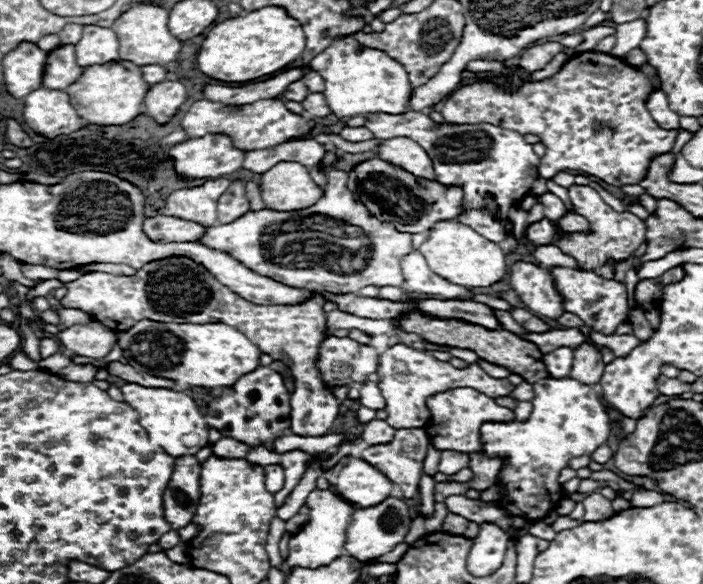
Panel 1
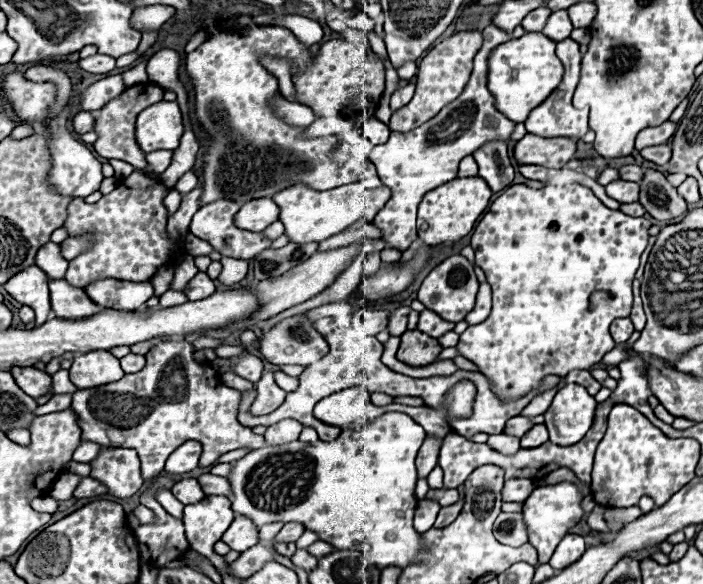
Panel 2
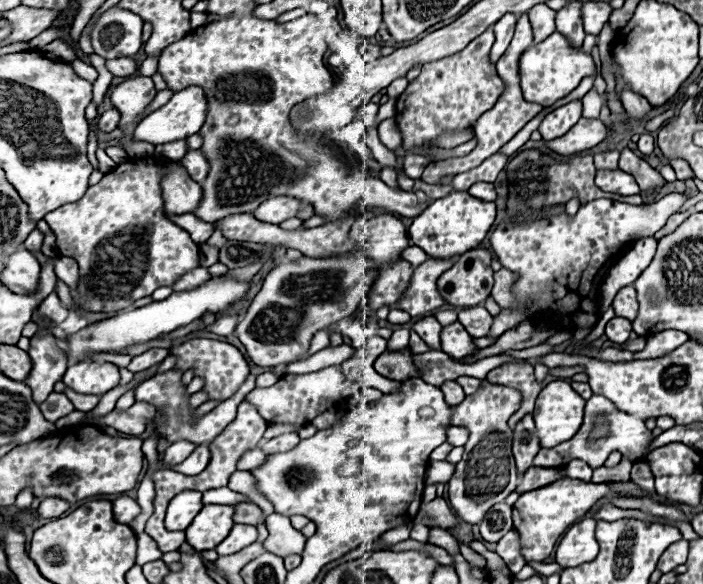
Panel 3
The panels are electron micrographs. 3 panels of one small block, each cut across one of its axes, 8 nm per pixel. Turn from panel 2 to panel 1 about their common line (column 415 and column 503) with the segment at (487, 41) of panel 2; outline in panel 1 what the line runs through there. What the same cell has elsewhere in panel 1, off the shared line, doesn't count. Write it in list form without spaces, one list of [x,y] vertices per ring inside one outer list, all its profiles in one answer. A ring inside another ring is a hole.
[[[408,110],[404,114],[366,114],[366,128],[376,138],[396,138],[406,136],[426,148],[426,154],[432,158],[436,178],[442,180],[446,188],[460,186],[464,192],[462,202],[464,210],[454,218],[456,222],[474,228],[486,240],[500,244],[506,238],[506,222],[510,210],[530,192],[532,182],[538,180],[540,156],[534,154],[532,144],[524,140],[522,134],[514,130],[504,130],[492,124],[442,124],[436,126],[430,116],[422,112]],[[484,196],[492,196],[498,204],[500,216],[494,218],[490,212],[480,210]]]

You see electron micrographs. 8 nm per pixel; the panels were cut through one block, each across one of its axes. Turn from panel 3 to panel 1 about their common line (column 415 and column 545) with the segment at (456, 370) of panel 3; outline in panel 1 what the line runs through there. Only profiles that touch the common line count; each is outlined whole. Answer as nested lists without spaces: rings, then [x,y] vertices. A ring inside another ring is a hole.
[[[558,348],[550,354],[546,354],[544,362],[546,362],[550,376],[564,378],[564,376],[568,376],[568,372],[572,368],[572,350],[570,348]]]

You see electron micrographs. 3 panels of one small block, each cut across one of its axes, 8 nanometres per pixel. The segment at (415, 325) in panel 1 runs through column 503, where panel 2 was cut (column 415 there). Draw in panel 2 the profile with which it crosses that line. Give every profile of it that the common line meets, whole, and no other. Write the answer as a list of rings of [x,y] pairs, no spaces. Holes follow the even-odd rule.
[[[406,330],[400,336],[398,360],[402,360],[404,364],[426,366],[426,364],[432,364],[440,352],[442,352],[440,344],[418,330]]]

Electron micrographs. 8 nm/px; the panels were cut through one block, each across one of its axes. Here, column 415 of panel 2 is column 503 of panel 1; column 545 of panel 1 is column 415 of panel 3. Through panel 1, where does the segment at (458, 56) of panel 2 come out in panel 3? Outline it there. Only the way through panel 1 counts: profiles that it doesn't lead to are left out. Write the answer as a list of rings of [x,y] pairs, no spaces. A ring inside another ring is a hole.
[[[488,28],[458,54],[424,64],[420,76],[400,94],[396,102],[396,122],[402,132],[402,146],[396,150],[396,154],[404,156],[404,172],[410,178],[420,178],[428,158],[408,154],[408,148],[430,146],[430,140],[446,130],[470,128],[488,108],[492,108],[492,104],[496,104],[500,92],[504,90],[504,82],[498,78],[494,66],[488,64],[488,48],[492,48],[492,40],[494,32]]]

